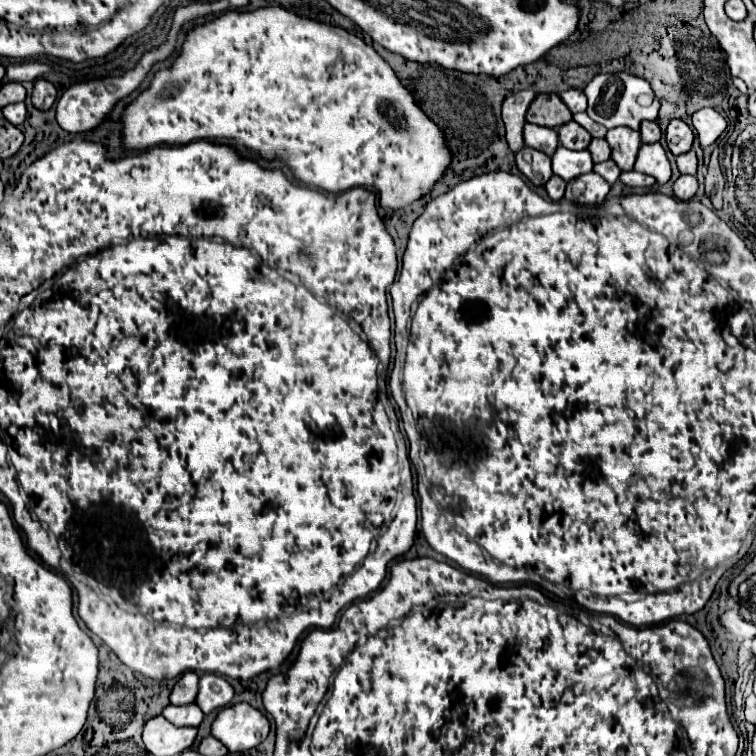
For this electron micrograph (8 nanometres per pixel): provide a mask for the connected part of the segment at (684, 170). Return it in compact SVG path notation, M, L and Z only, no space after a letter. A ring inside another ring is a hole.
M690 150L686 154L676 156L676 166L680 174L696 174L696 152Z

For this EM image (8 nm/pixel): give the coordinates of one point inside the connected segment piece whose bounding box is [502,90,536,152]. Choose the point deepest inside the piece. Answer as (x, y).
(514, 108)

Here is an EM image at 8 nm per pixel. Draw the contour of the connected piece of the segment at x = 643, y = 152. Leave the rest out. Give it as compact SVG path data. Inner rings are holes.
M658 142L656 144L642 144L640 146L634 170L642 172L642 174L654 176L658 180L658 184L666 184L670 180L670 176L672 176L666 150Z

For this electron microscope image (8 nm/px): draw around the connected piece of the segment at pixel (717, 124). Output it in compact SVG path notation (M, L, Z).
M702 108L692 114L694 128L698 132L698 140L702 146L710 146L718 140L718 136L726 130L726 120L712 108Z

